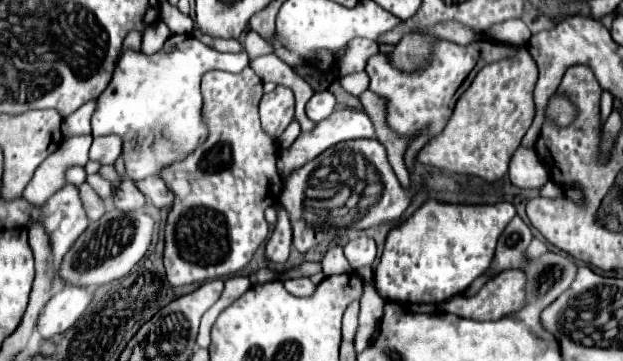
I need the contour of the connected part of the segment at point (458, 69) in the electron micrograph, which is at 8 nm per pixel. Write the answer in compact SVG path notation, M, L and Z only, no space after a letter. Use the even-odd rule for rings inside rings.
M479 39L465 47L451 43L451 41L439 41L435 45L431 67L427 67L427 71L421 71L419 75L403 75L401 71L393 69L389 59L381 53L373 55L367 61L365 71L371 77L369 89L387 97L387 101L389 101L387 123L391 125L391 129L401 135L409 135L409 133L415 133L417 129L423 129L423 135L419 135L407 149L407 167L413 165L415 153L429 139L432 139L433 135L438 135L444 129L457 99L471 85L479 67L483 67L485 63L493 63L493 59L503 59L507 55L511 55L511 47L493 43L489 39Z

